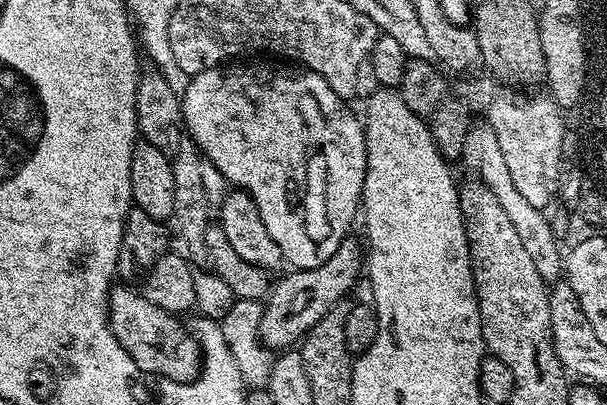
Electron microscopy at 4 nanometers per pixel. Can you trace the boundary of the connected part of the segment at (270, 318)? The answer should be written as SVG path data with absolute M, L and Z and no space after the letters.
M347 234L340 242L340 246L336 246L336 254L332 254L332 258L328 258L328 262L324 262L315 268L287 271L287 276L279 275L277 277L279 280L275 279L273 281L272 287L264 300L258 328L259 338L267 348L271 350L289 349L293 345L290 343L293 340L294 343L301 341L306 332L312 330L312 326L316 326L316 322L320 322L320 318L324 318L324 314L328 314L328 310L332 310L332 306L343 303L347 299L346 295L349 294L350 287L357 282L358 275L361 272L363 275L364 272L364 244L359 237L358 240L354 237L354 234Z

